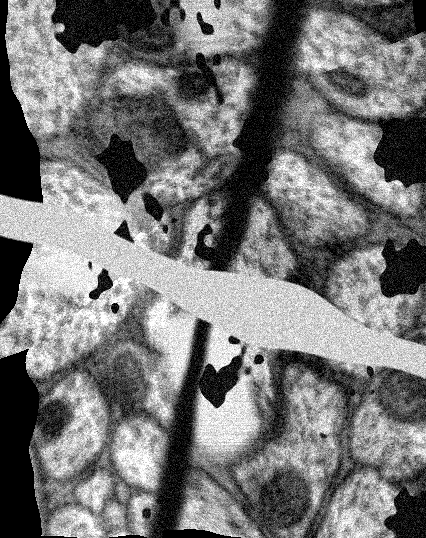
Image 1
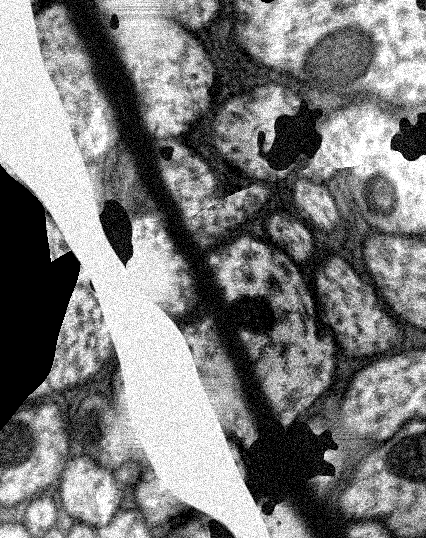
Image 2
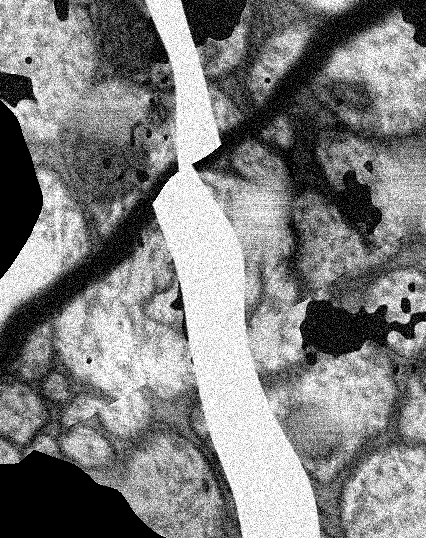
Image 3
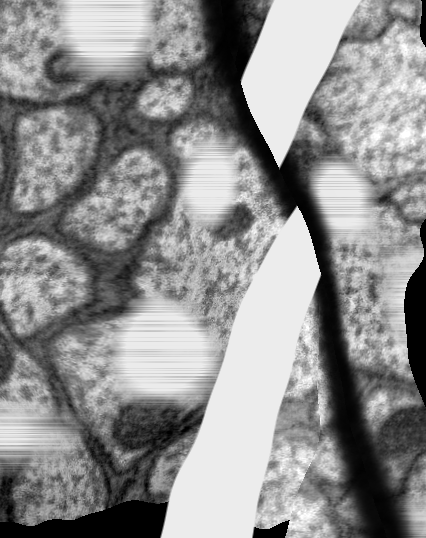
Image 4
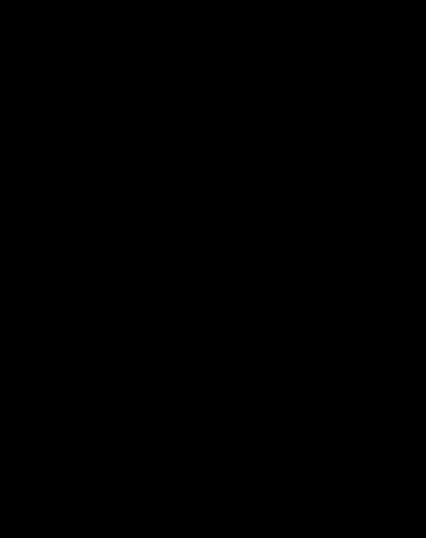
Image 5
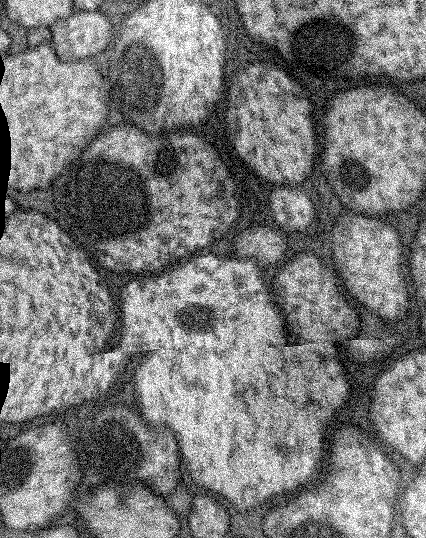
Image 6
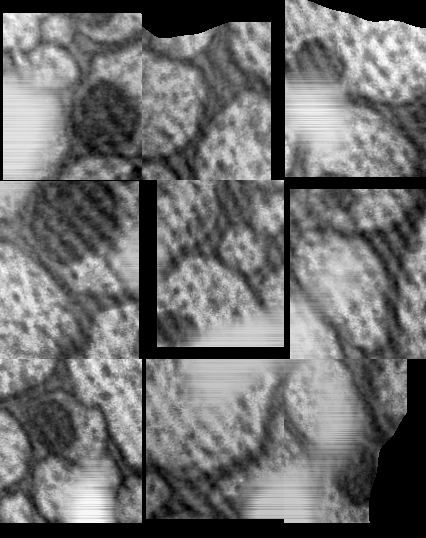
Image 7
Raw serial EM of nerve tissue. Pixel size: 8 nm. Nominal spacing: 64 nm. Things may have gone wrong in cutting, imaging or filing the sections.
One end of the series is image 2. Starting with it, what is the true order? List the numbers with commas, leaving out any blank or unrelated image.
2, 4, 6, 1, 7, 3

